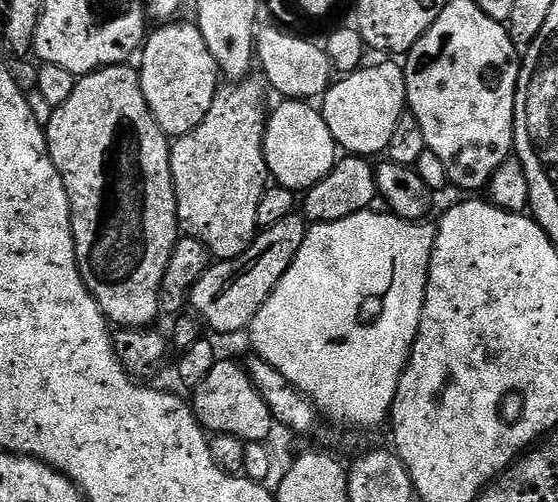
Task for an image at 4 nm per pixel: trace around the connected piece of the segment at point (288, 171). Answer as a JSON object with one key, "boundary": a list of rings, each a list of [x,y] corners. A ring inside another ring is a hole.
{"boundary":[[[281,101],[277,108],[272,108],[265,125],[265,164],[269,170],[270,180],[278,187],[285,187],[294,193],[311,190],[331,169],[339,158],[339,148],[335,137],[331,137],[331,129],[327,129],[327,121],[320,110],[309,101]]]}

